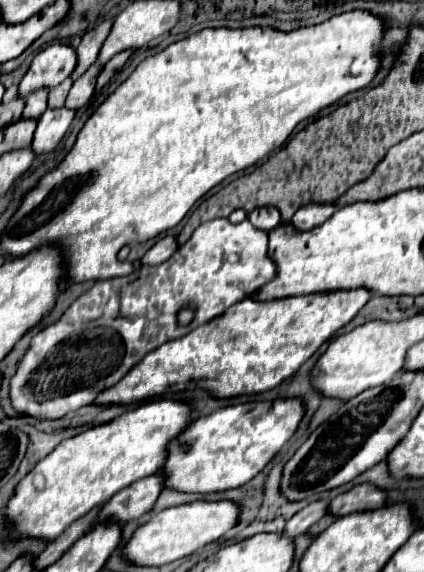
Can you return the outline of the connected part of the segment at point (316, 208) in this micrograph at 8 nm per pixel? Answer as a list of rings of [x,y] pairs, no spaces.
[[[310,203],[310,205],[304,205],[302,209],[298,209],[290,223],[298,231],[310,231],[310,229],[322,225],[324,221],[326,221],[326,203]]]

